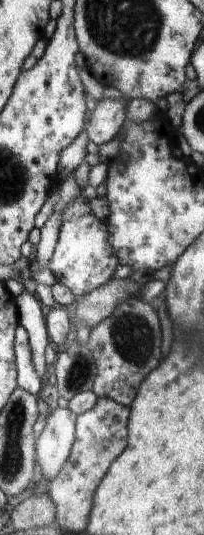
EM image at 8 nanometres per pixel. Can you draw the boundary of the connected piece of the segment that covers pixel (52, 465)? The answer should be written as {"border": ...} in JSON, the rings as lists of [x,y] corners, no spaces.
{"border":[[[57,407],[46,418],[43,430],[36,438],[36,462],[42,477],[55,478],[68,459],[75,442],[77,415],[68,408]]]}

